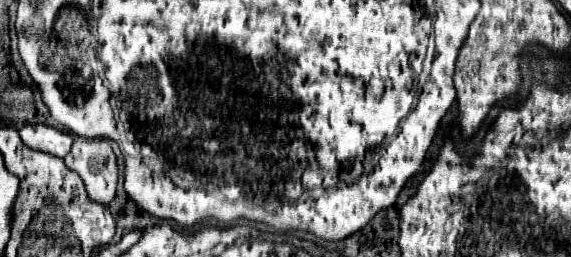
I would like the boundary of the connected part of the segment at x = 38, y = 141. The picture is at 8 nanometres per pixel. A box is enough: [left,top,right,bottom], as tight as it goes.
[19,125,73,157]

